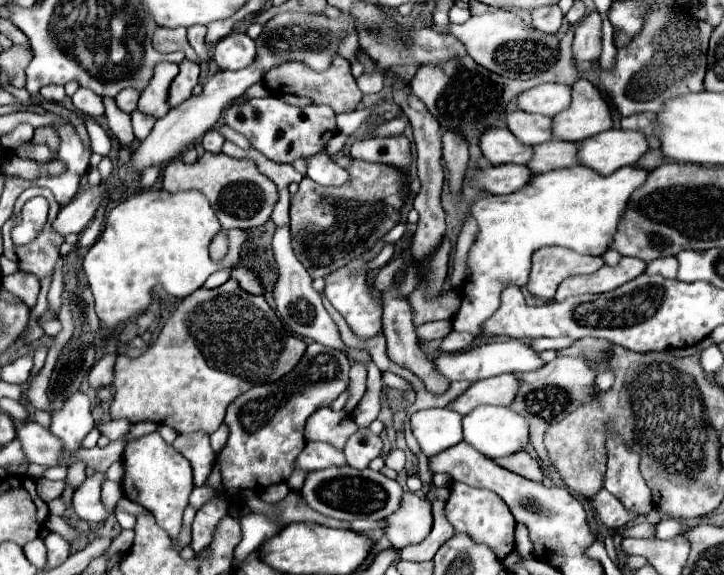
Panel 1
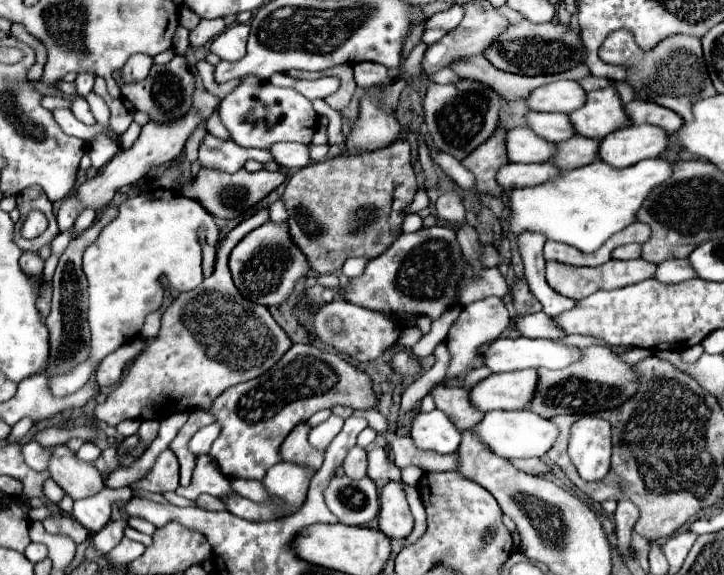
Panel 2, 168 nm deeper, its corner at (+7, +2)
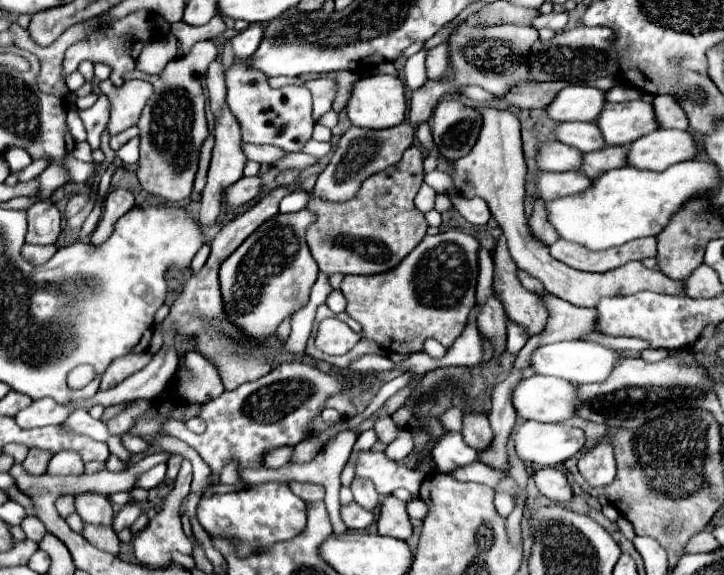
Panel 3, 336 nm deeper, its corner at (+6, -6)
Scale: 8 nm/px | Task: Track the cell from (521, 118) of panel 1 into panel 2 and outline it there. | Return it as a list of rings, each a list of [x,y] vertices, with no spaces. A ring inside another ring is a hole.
[[[529,111],[525,115],[527,119],[527,127],[533,129],[533,133],[539,133],[541,137],[545,137],[545,141],[565,141],[569,137],[575,135],[569,117],[565,113],[535,113]]]

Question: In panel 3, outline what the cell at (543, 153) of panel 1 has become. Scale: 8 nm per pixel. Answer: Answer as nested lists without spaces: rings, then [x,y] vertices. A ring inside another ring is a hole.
[[[606,147],[600,151],[592,151],[584,155],[582,171],[590,179],[598,179],[602,173],[610,169],[618,169],[626,165],[626,149],[628,147]]]

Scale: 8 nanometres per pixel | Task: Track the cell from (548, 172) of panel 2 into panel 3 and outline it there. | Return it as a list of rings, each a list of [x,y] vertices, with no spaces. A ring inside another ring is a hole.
[[[568,171],[568,173],[538,173],[536,175],[536,189],[538,197],[552,201],[556,197],[576,195],[580,191],[586,191],[592,185],[592,179],[586,177],[580,171]]]

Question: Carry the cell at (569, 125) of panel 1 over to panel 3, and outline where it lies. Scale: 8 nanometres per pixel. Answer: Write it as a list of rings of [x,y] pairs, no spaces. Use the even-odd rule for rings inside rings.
[[[646,101],[610,103],[598,117],[598,127],[606,141],[636,141],[660,129],[658,121],[654,121],[654,107]]]

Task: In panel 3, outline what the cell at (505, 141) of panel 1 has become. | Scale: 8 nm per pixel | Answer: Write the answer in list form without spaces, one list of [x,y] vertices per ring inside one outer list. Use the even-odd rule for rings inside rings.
[[[560,141],[544,143],[536,155],[538,167],[542,171],[580,171],[584,153]]]

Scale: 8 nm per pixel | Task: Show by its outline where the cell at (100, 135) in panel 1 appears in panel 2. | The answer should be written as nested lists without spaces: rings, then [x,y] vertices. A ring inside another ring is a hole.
[[[75,97],[73,105],[71,105],[71,111],[73,111],[73,115],[75,115],[81,123],[85,123],[85,125],[97,125],[97,121],[95,121],[95,117],[93,117],[87,101],[85,101],[85,97]]]

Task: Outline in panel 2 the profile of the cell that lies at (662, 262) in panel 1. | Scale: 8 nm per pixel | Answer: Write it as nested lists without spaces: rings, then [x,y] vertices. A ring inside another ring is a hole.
[[[667,259],[657,265],[653,277],[661,283],[681,283],[681,281],[693,279],[697,275],[687,259]]]

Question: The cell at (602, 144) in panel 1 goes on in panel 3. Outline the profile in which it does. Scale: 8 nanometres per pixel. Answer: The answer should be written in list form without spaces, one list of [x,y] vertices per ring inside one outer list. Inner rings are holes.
[[[658,129],[630,143],[628,161],[638,169],[662,171],[670,165],[690,161],[698,155],[696,137],[688,131]]]

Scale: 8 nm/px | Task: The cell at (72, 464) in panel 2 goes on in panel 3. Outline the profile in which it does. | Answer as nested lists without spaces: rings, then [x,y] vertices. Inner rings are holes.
[[[78,493],[76,495],[76,513],[84,523],[90,525],[112,525],[114,511],[108,497],[98,493]]]

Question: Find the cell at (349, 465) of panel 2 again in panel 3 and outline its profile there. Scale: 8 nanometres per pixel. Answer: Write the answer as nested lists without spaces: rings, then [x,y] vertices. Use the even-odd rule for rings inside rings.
[[[354,479],[352,481],[352,493],[354,493],[354,501],[358,505],[362,505],[364,509],[374,511],[380,503],[380,495],[374,489],[372,481],[368,481],[368,479]]]

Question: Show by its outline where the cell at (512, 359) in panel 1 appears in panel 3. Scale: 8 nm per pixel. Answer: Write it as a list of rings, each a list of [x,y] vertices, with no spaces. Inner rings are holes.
[[[560,341],[560,343],[552,343],[552,345],[544,345],[544,347],[536,349],[532,353],[532,367],[540,375],[552,375],[552,377],[560,377],[560,379],[584,385],[584,383],[606,381],[606,377],[614,369],[614,365],[618,361],[622,361],[622,359],[624,359],[624,351],[616,351],[616,349],[604,347],[600,343],[592,343],[592,341]]]

